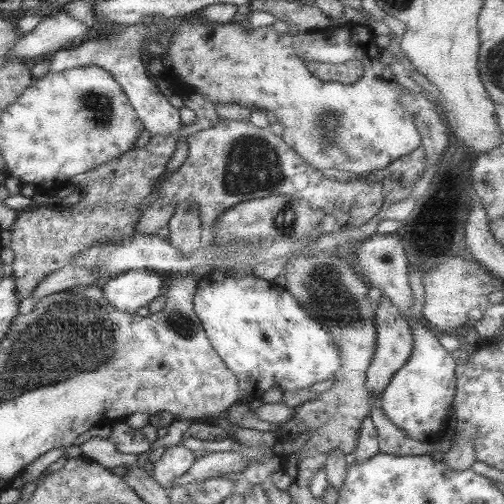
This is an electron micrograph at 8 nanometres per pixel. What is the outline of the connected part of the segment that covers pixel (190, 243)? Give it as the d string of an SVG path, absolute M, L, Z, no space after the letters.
M179 202L167 222L169 231L167 242L179 250L179 254L191 255L199 250L199 231L201 230L199 210L195 202Z

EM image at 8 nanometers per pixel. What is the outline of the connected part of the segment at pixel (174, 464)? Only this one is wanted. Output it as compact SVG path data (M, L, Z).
M179 442L177 445L167 447L152 463L150 476L161 488L168 489L175 479L187 472L194 460L192 452Z

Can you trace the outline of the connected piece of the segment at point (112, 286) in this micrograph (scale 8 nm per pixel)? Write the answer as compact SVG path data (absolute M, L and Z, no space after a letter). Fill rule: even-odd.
M130 270L119 274L101 287L102 296L113 310L134 314L164 290L165 282L151 271Z

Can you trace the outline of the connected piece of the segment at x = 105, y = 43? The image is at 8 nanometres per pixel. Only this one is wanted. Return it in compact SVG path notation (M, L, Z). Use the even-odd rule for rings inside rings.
M140 22L114 28L109 36L79 42L73 49L60 48L53 52L49 56L47 71L55 73L79 66L99 66L115 78L115 82L119 84L142 127L151 137L175 133L182 125L178 110L155 87L156 80L145 70L141 60L141 52L148 47L154 33L152 26L148 27Z

